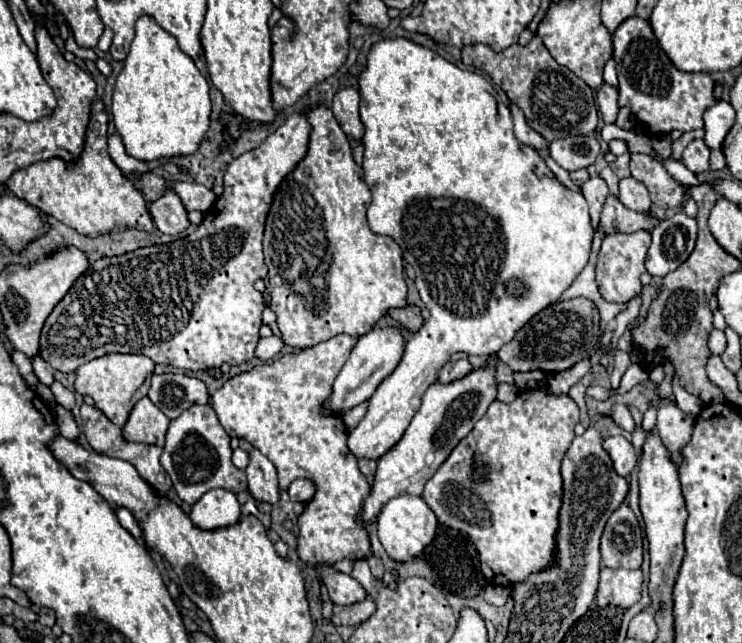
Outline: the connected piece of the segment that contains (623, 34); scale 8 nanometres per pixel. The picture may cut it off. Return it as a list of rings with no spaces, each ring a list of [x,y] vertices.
[[[638,16],[626,18],[616,28],[616,32],[612,34],[612,44],[614,44],[614,62],[616,62],[616,70],[618,70],[618,82],[620,82],[620,86],[618,86],[620,106],[628,106],[632,110],[632,114],[636,116],[636,120],[642,122],[650,134],[668,134],[672,130],[690,132],[690,130],[698,130],[704,126],[704,122],[702,122],[704,110],[710,108],[712,104],[716,104],[714,80],[710,78],[710,74],[682,72],[682,70],[674,68],[672,62],[668,60],[668,56],[658,46],[648,20],[638,18]]]

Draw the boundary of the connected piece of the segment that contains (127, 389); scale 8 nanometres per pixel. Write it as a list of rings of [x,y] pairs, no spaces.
[[[104,354],[102,358],[94,358],[76,370],[74,388],[78,394],[90,396],[96,408],[104,412],[110,422],[124,426],[132,406],[148,394],[152,372],[154,362],[142,354]]]

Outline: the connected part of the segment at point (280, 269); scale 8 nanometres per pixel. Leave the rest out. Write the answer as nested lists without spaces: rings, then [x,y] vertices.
[[[322,104],[308,110],[306,120],[312,126],[308,152],[274,194],[264,232],[270,308],[276,314],[282,340],[294,348],[310,348],[336,334],[364,336],[388,308],[404,308],[408,304],[402,250],[390,236],[374,234],[368,228],[366,210],[372,194],[364,182],[362,168],[352,158],[346,134],[332,110]]]

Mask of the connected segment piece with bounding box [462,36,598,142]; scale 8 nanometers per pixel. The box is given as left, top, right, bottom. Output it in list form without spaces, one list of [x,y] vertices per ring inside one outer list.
[[[534,36],[528,46],[514,44],[506,52],[494,52],[486,44],[466,46],[462,50],[462,62],[464,66],[472,66],[488,74],[494,84],[506,92],[510,102],[524,112],[528,126],[542,134],[548,142],[566,136],[586,136],[596,130],[598,110],[592,88],[574,72],[560,66],[538,36]]]

